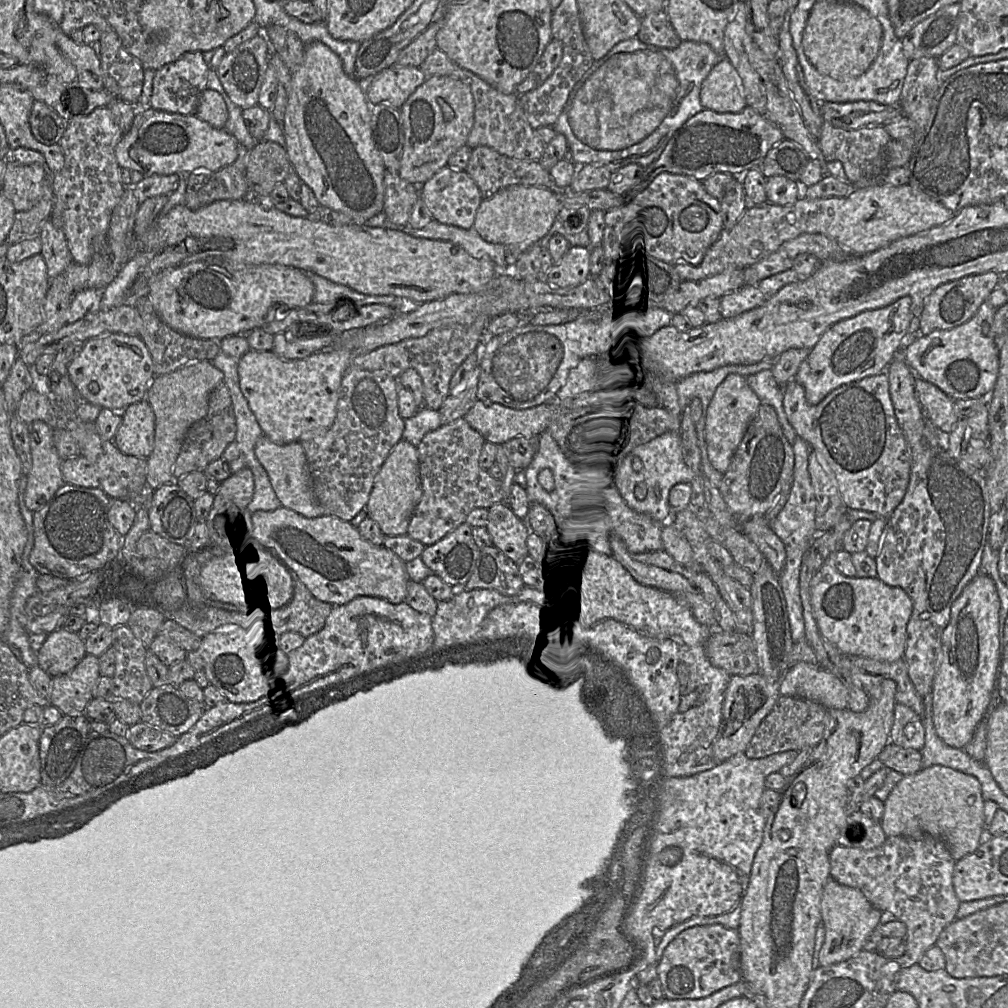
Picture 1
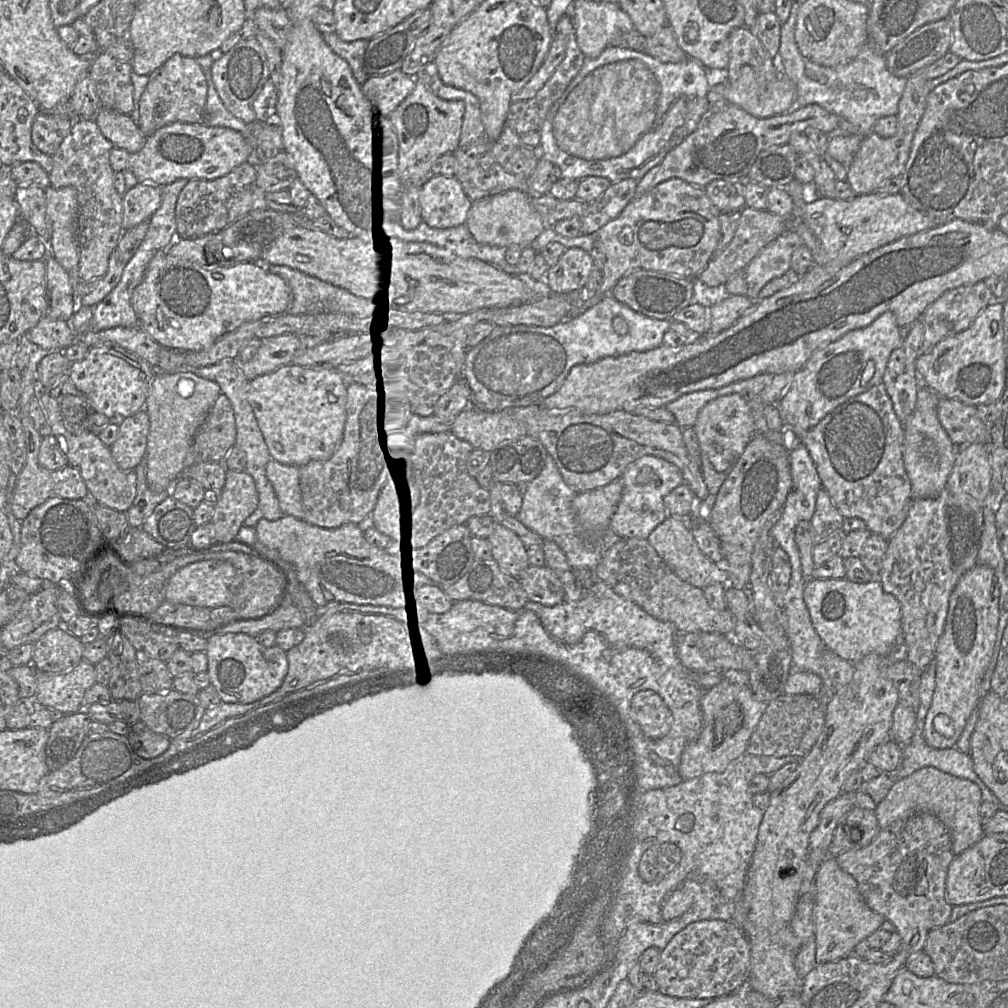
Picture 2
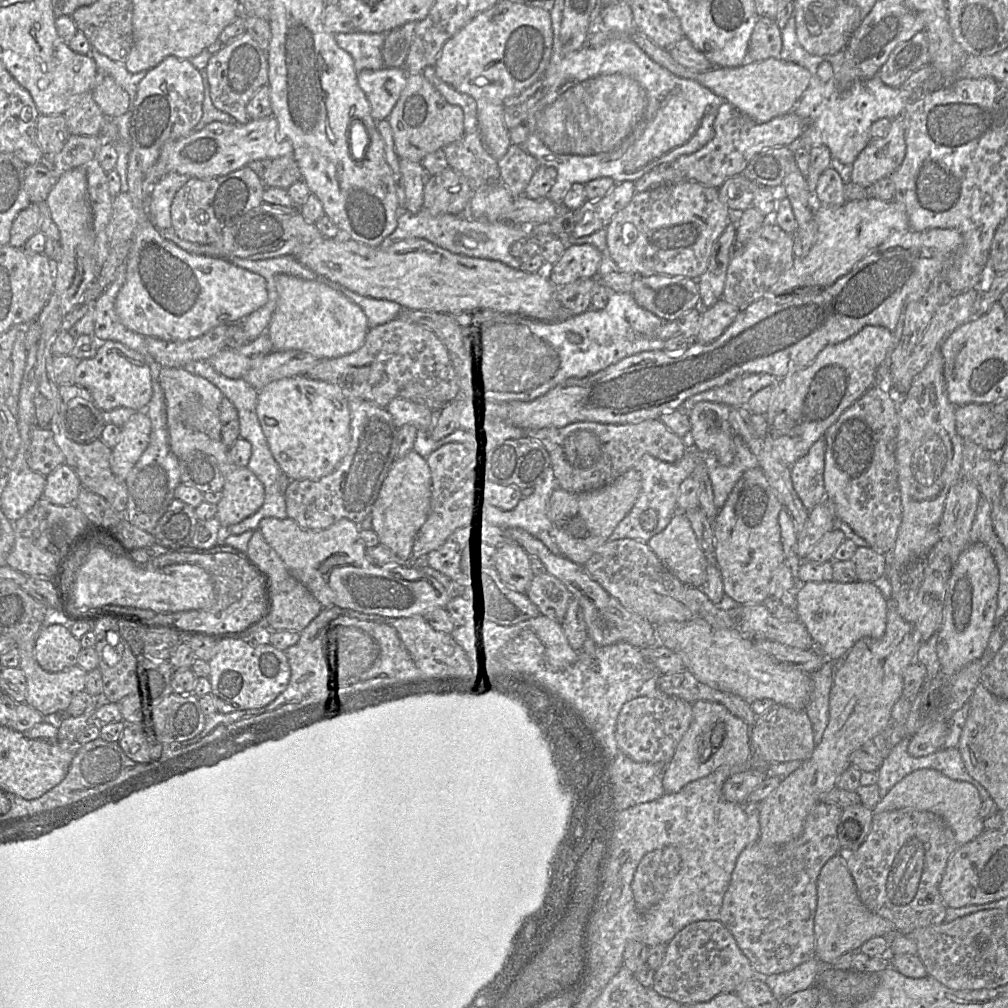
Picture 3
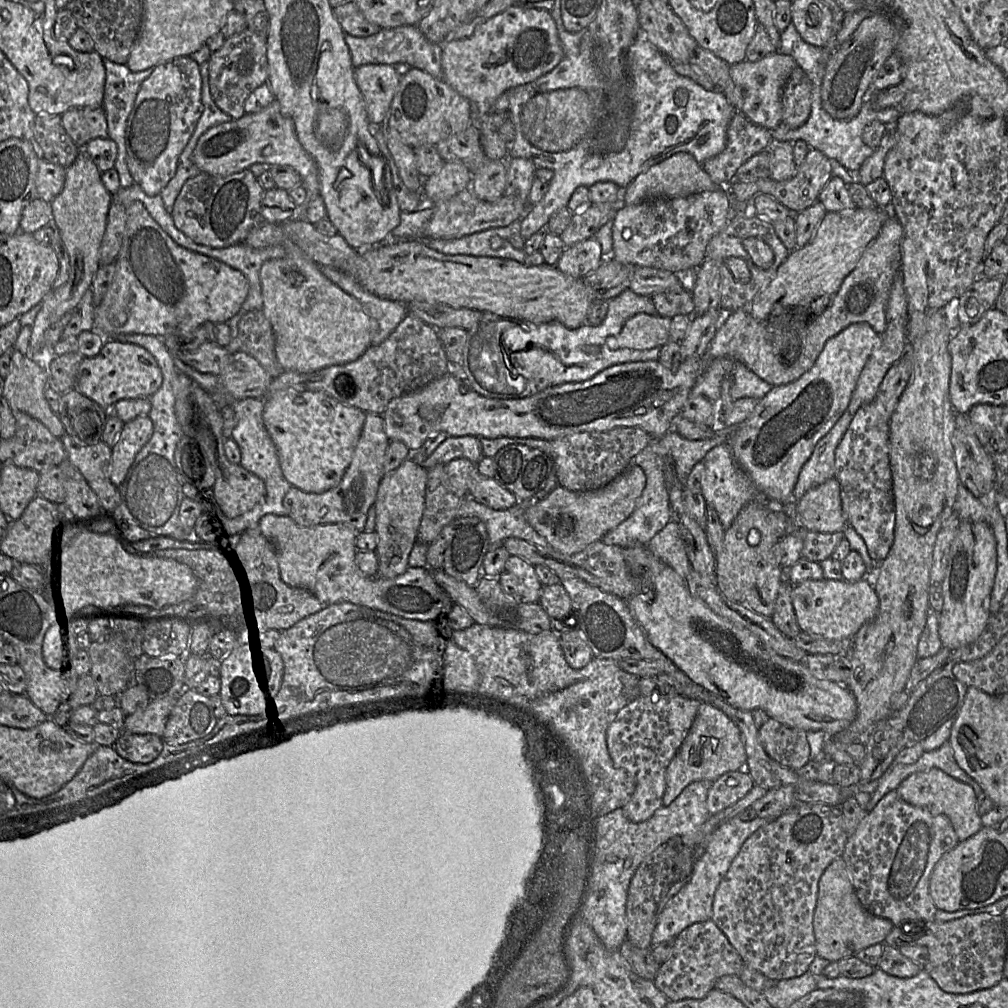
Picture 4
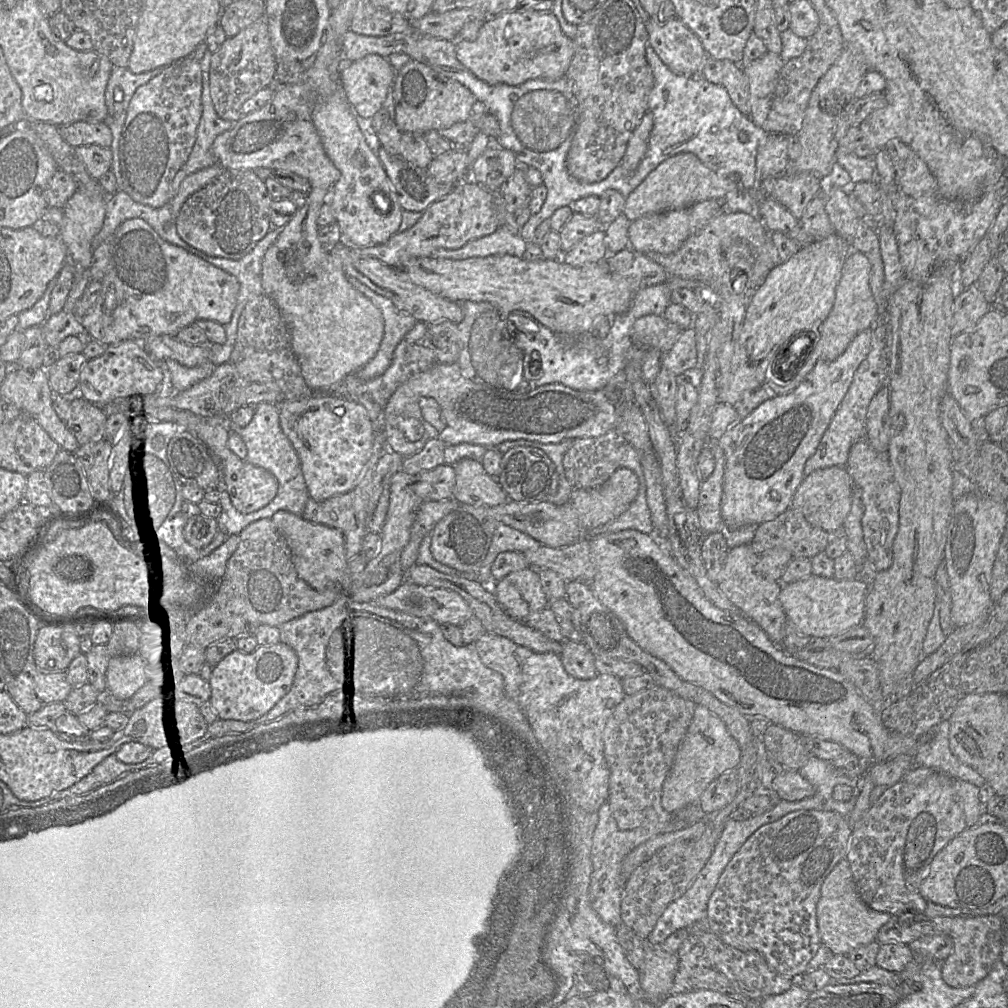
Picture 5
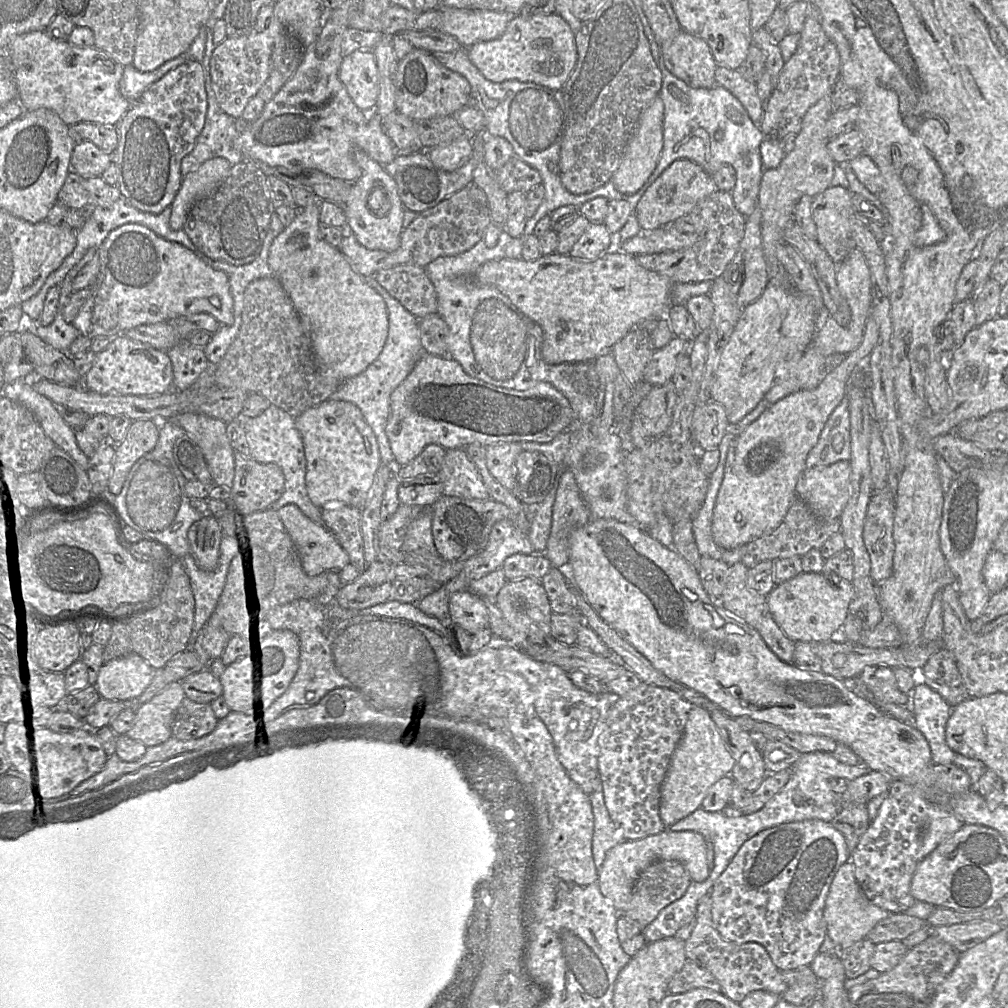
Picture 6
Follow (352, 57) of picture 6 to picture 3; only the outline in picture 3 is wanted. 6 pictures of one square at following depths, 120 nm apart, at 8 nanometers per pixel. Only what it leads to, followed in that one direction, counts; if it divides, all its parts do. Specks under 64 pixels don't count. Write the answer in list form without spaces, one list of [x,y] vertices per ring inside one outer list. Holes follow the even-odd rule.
[[[381,68],[358,73],[358,84],[365,93],[375,121],[387,119],[407,84],[404,68]]]

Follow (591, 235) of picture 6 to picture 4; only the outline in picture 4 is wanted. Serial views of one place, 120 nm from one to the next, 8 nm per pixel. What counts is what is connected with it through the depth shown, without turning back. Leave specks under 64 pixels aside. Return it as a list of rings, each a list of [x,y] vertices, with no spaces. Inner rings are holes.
[[[592,237],[566,247],[554,266],[568,276],[582,278],[596,270],[603,259],[601,245]]]

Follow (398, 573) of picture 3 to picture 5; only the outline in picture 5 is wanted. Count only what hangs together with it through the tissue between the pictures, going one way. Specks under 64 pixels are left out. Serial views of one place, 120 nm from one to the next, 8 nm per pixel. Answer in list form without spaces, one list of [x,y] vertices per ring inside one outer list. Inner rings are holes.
[[[278,510],[271,520],[285,537],[291,550],[296,572],[301,579],[317,590],[340,585],[342,592],[349,594],[352,578],[345,553],[344,535],[339,529],[312,523],[285,510]],[[405,579],[393,592],[373,601],[381,607],[417,617],[429,617],[440,624],[461,626],[473,616],[467,602],[455,591],[422,586]]]

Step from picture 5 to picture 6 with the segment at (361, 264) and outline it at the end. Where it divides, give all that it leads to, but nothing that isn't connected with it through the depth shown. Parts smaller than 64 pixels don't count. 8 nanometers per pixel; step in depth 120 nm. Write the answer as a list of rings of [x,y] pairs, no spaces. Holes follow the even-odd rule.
[[[402,264],[380,270],[374,278],[418,320],[437,314],[437,293],[424,268]]]

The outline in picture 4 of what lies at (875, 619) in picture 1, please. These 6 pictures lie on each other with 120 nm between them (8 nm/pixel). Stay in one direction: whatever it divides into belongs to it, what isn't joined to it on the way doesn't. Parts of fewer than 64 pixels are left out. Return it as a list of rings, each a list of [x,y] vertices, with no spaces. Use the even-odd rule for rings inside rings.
[[[872,576],[858,581],[804,580],[793,585],[791,598],[800,630],[827,640],[852,640],[862,625],[876,617],[879,608]]]

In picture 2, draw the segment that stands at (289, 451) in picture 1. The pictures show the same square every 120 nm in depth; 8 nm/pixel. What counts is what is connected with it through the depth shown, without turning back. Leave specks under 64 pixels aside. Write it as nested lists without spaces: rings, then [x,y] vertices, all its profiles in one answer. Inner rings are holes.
[[[270,459],[266,466],[266,476],[273,487],[282,512],[285,515],[302,519],[303,504],[300,490],[299,467],[282,464],[274,459]]]

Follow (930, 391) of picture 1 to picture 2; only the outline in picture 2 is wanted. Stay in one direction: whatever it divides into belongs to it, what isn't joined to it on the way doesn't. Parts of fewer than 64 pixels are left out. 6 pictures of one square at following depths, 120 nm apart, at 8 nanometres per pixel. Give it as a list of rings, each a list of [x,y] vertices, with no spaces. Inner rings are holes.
[[[939,397],[938,419],[956,446],[972,443],[990,445],[991,425],[982,421],[976,406],[956,399]]]

